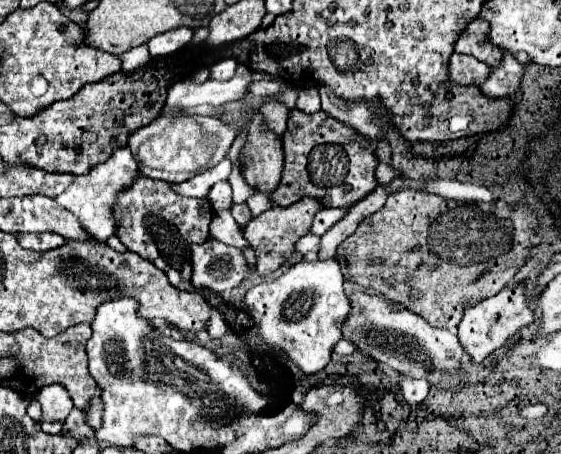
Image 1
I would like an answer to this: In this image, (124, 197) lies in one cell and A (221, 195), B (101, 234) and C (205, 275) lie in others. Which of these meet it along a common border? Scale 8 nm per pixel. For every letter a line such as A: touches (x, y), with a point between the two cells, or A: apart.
A: touches (210, 203)
B: touches (115, 201)
C: touches (190, 262)

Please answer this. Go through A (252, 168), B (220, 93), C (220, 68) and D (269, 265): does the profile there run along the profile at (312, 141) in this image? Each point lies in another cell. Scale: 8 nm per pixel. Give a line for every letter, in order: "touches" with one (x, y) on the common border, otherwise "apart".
A: touches (282, 165)
B: apart
C: apart
D: touches (301, 199)

